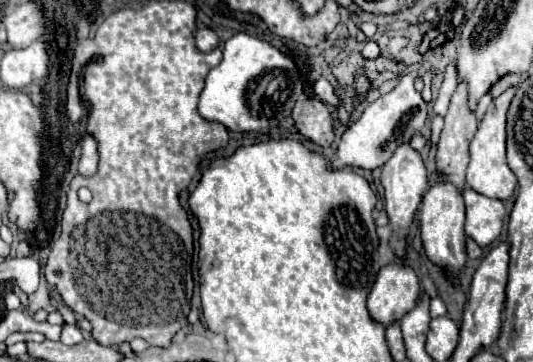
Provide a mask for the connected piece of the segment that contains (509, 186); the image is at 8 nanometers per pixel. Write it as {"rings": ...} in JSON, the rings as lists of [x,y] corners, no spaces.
{"rings":[[[507,89],[501,97],[497,97],[489,105],[483,121],[479,123],[479,131],[473,137],[471,147],[469,147],[471,159],[469,159],[469,167],[467,167],[467,185],[473,191],[477,191],[485,197],[491,197],[491,199],[499,199],[499,201],[507,201],[517,187],[517,179],[505,161],[505,117],[507,117],[507,109],[511,105],[513,95],[515,95],[515,89]]]}

